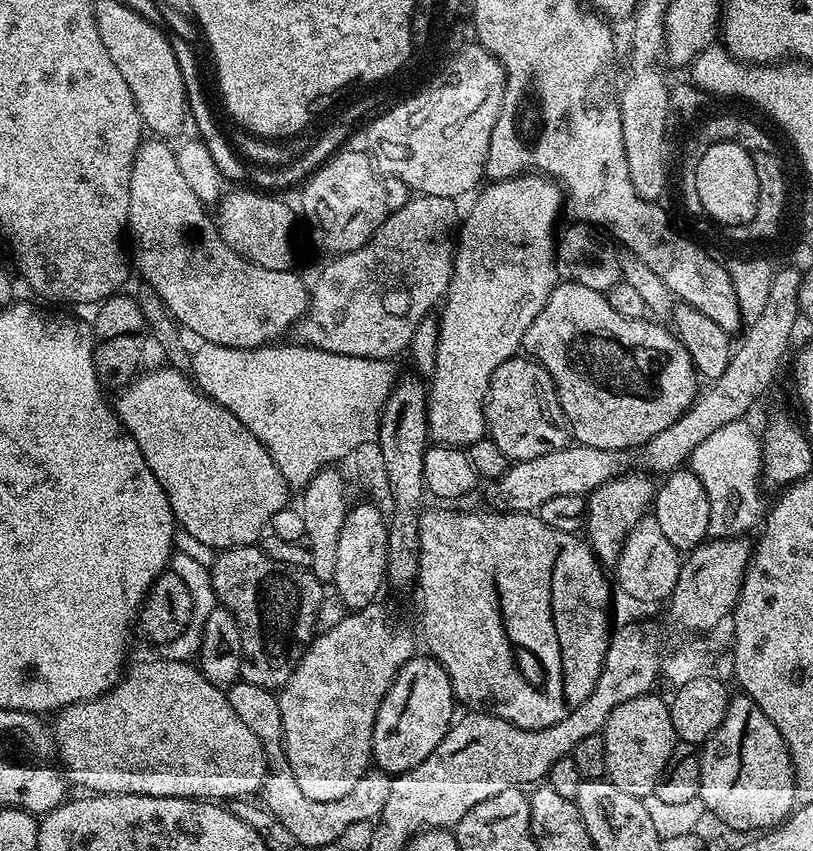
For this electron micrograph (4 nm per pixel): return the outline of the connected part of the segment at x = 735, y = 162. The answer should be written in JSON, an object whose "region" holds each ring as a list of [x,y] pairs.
{"region":[[[718,142],[702,154],[697,168],[698,202],[703,215],[727,226],[748,226],[758,210],[758,174],[754,170],[753,153],[734,142]]]}

